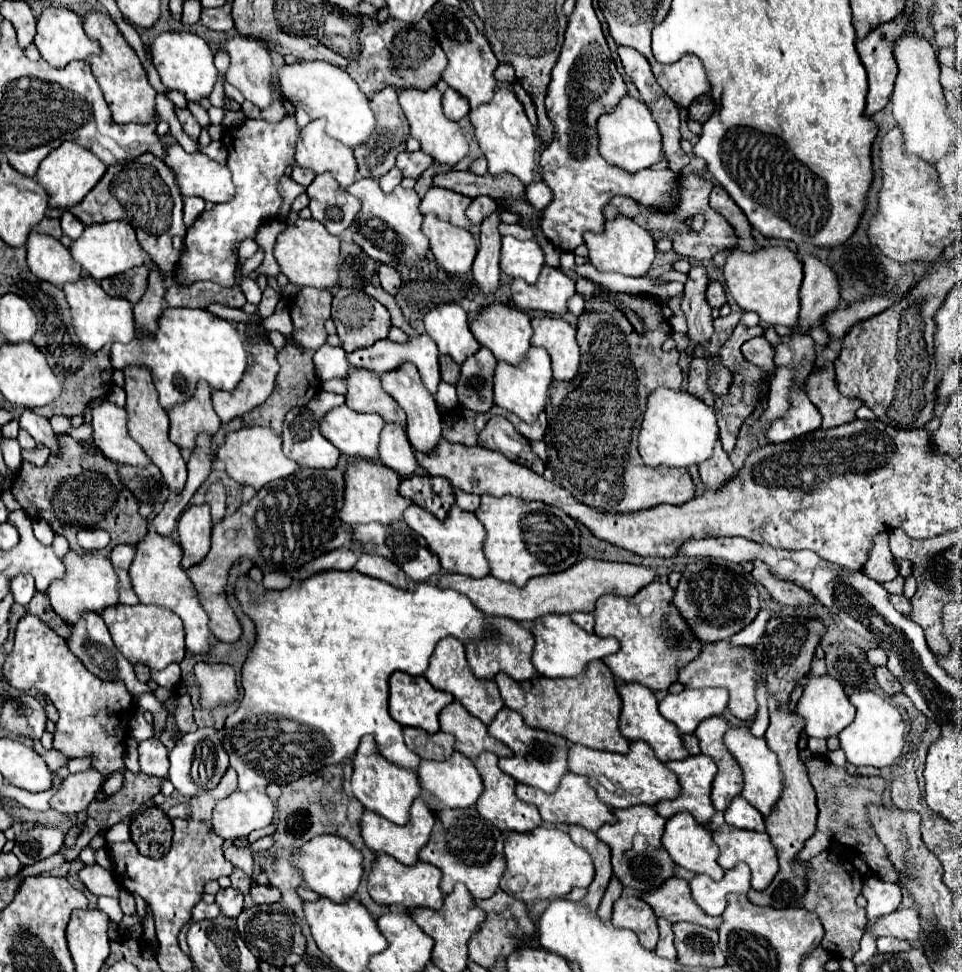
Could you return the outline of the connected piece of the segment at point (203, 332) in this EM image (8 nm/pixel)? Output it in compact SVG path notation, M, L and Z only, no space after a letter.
M165 309L159 319L159 329L153 341L131 341L127 345L115 343L111 347L111 365L125 369L127 365L147 365L153 375L159 403L163 409L185 403L203 379L213 389L235 391L245 369L247 351L243 347L245 337L239 335L231 321L211 315L205 309Z

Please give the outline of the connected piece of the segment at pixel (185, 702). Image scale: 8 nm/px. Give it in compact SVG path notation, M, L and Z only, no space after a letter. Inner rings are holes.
M189 695L179 697L179 707L175 711L175 719L177 719L177 725L179 725L181 733L189 733L189 731L197 729L195 721L193 721L193 705L191 705Z

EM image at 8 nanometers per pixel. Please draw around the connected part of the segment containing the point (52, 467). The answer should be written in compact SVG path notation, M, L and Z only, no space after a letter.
M57 435L59 453L51 455L43 467L35 467L29 461L23 461L19 475L13 479L13 495L21 503L29 519L45 519L57 535L63 535L75 553L81 553L77 547L77 533L81 529L105 529L111 535L111 543L131 543L137 545L147 535L147 517L139 515L139 501L123 485L117 463L103 457L93 441L75 441L69 435Z

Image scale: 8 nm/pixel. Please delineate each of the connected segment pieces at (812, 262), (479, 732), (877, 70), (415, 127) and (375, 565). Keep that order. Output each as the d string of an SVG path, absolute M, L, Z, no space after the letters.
M813 253L801 257L805 279L801 285L801 329L821 323L821 317L839 305L839 283L835 271Z
M453 701L439 715L441 731L455 735L455 749L469 759L477 759L481 753L491 751L497 757L511 757L513 751L491 739L487 733L487 725L483 725L477 717L473 717L459 701Z
M905 11L905 13L897 15L893 21L887 21L883 25L875 27L865 39L857 41L857 53L863 61L863 65L867 69L867 77L869 77L869 93L867 93L867 107L865 107L867 117L875 115L889 103L889 97L895 87L895 77L897 77L897 61L893 57L893 47L895 47L895 41L907 33L909 17L911 17L911 13Z
M431 87L429 91L405 89L399 95L399 103L401 103L401 109L403 109L407 121L409 121L411 135L415 139L419 139L419 143L421 143L421 151L427 151L427 155L431 155L439 165L453 167L469 153L469 143L467 143L461 127L443 115L441 93L437 91L437 87Z
M361 553L357 563L355 563L355 569L363 575L369 575L369 577L375 577L375 579L381 579L385 583L391 583L395 587L407 587L407 575L391 561L391 559L385 559L381 555L371 555L371 553Z

